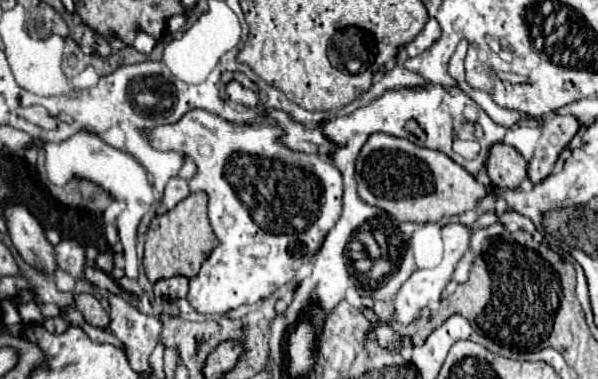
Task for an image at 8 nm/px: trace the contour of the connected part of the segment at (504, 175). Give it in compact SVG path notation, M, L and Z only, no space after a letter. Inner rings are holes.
M500 142L490 148L486 172L492 180L492 186L516 190L520 182L526 178L526 168L526 160L512 146Z

